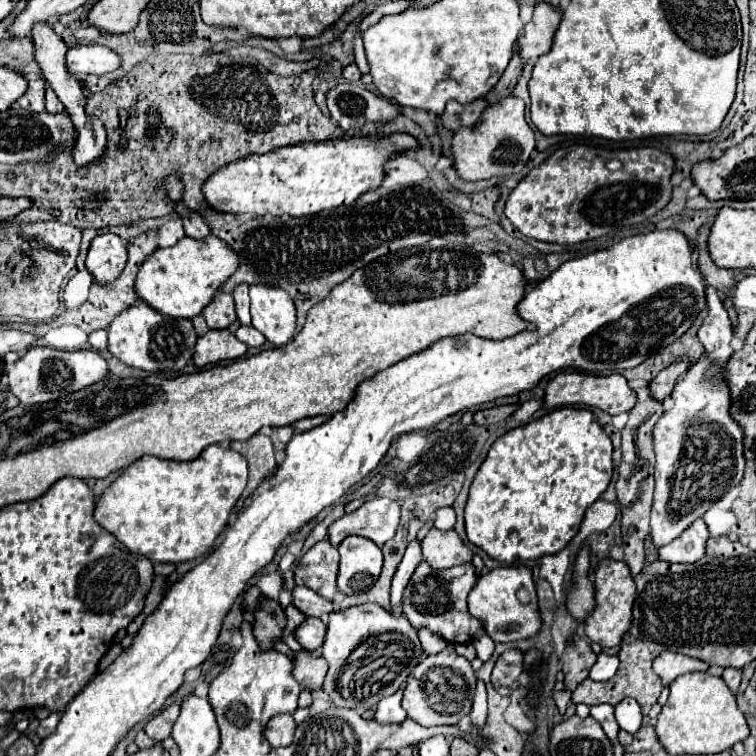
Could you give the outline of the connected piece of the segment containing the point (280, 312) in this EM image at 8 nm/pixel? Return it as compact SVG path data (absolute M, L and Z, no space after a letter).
M250 285L252 325L276 347L286 345L296 333L294 301L284 289Z

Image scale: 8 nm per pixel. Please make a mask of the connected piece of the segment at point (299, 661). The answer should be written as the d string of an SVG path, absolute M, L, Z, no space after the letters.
M308 651L296 653L292 675L296 681L310 681L312 689L322 689L322 681L326 675L326 661Z

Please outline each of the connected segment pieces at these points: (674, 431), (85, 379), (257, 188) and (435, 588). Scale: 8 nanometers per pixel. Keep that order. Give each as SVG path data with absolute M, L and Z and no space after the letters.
M706 285L706 307L708 315L698 329L698 339L706 347L706 357L702 357L688 373L680 377L672 391L674 409L664 413L654 427L654 451L656 451L656 491L654 491L654 505L650 515L650 537L654 547L662 547L678 537L692 521L702 517L708 507L718 501L724 493L736 487L744 473L744 455L742 455L742 429L732 421L730 409L730 391L726 381L722 379L722 367L732 355L730 339L732 339L732 323L728 313L718 297L716 289Z
M32 347L24 357L20 357L14 369L8 373L10 391L20 399L22 405L46 403L56 397L62 397L62 391L80 391L88 385L104 381L108 375L106 359L92 349L78 351L60 351L50 347Z
M392 133L386 137L342 137L342 139L328 139L320 143L300 143L290 147L280 147L276 151L264 155L248 155L226 167L218 169L202 187L204 197L212 205L212 209L232 215L254 213L254 215L316 215L324 209L336 209L342 205L354 203L362 193L370 189L378 189L384 181L384 165L396 153L404 153L416 149L418 141L408 133Z
M420 563L404 591L402 599L402 615L410 621L410 625L418 631L420 627L428 629L434 635L440 635L448 643L466 643L482 633L480 621L476 621L466 607L466 597L470 589L476 585L478 575L472 563L458 565L444 571L434 571L430 565Z

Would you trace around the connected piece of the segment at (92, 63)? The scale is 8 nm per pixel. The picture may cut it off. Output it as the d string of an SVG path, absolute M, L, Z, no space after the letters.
M76 45L68 49L66 55L68 71L84 79L86 75L106 75L110 71L116 71L122 63L120 55L104 45Z

